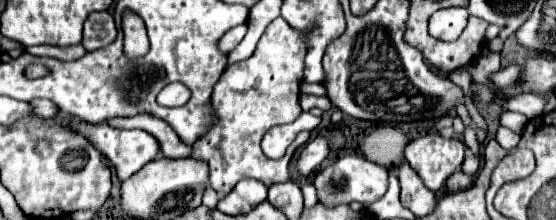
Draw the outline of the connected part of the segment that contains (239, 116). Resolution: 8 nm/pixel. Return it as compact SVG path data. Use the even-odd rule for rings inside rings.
M278 17L266 27L254 55L246 61L228 65L224 75L216 83L212 107L218 121L204 137L200 137L200 141L194 143L192 157L202 159L210 165L210 185L220 195L228 195L234 189L234 185L244 177L258 179L266 187L274 183L286 183L290 179L288 171L290 159L294 151L308 141L310 133L308 131L298 133L292 145L288 147L286 155L278 161L272 161L262 153L260 141L268 129L292 123L302 113L298 95L304 71L304 57L306 57L304 31L292 29L282 17Z

